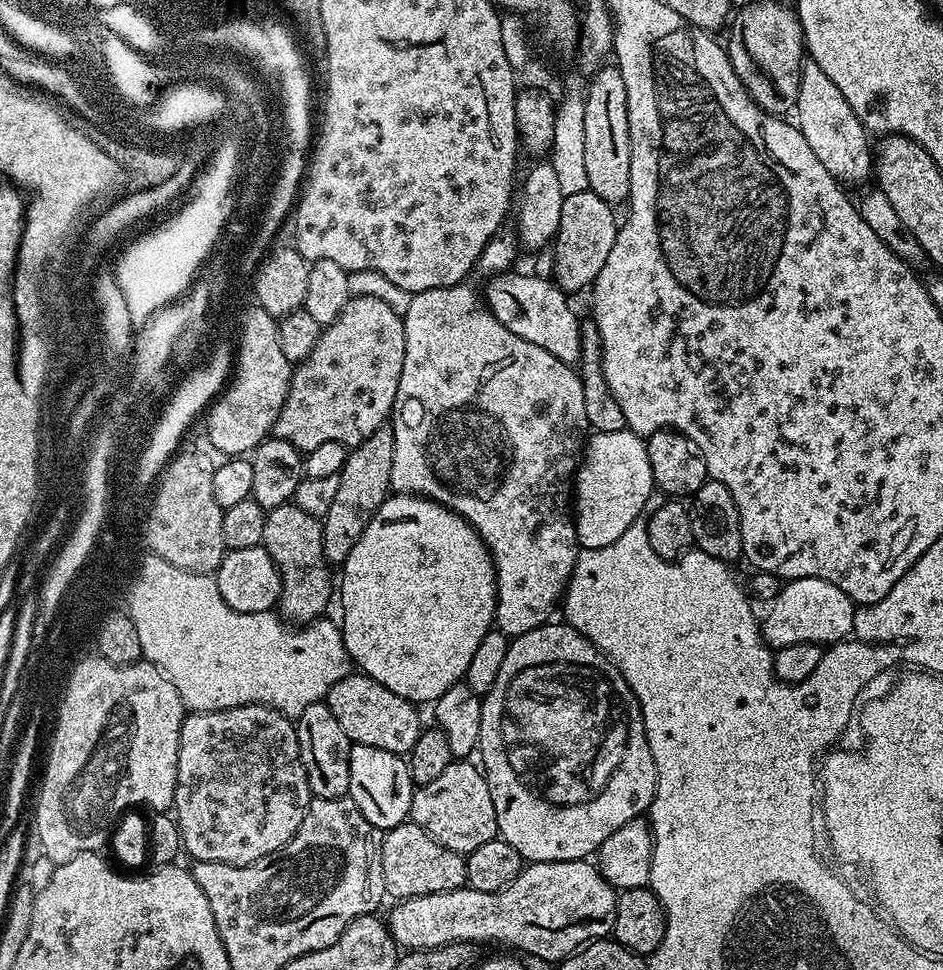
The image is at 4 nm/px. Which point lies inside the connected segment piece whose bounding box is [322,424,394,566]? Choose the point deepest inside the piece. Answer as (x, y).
(364, 483)

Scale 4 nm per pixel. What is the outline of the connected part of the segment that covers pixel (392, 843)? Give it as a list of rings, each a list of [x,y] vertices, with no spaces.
[[[405,822],[387,829],[380,837],[380,849],[384,891],[389,897],[396,896],[397,901],[458,890],[468,883],[465,857],[434,842],[434,838],[417,824]]]

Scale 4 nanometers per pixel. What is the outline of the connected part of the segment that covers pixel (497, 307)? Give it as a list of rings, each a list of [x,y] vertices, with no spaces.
[[[516,271],[497,272],[487,277],[488,285],[482,288],[482,295],[494,318],[498,318],[506,330],[518,334],[518,338],[526,338],[526,342],[534,342],[534,346],[550,350],[554,358],[573,366],[579,365],[582,324],[576,321],[576,312],[568,305],[569,297],[543,275],[527,276]]]

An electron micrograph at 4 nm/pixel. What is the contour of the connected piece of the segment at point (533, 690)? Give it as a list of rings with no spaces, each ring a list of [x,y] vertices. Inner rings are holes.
[[[549,622],[538,626],[534,630],[530,630],[526,634],[515,637],[509,643],[506,650],[506,658],[502,661],[502,668],[498,672],[493,688],[482,696],[482,730],[480,731],[480,746],[478,749],[479,763],[482,765],[482,771],[488,780],[490,786],[490,798],[494,802],[494,814],[498,818],[498,836],[499,839],[510,842],[510,846],[514,846],[514,850],[518,850],[521,861],[524,862],[566,862],[567,860],[583,860],[591,857],[602,846],[602,842],[606,842],[606,838],[610,838],[610,834],[614,834],[614,830],[622,830],[622,826],[626,826],[626,822],[643,817],[648,809],[652,807],[652,799],[656,793],[656,767],[654,766],[654,754],[650,754],[650,742],[646,742],[646,734],[644,733],[644,719],[640,713],[640,703],[636,700],[636,695],[630,690],[630,686],[626,682],[626,678],[622,678],[622,674],[608,660],[608,657],[587,640],[581,632],[574,630],[566,622]]]

